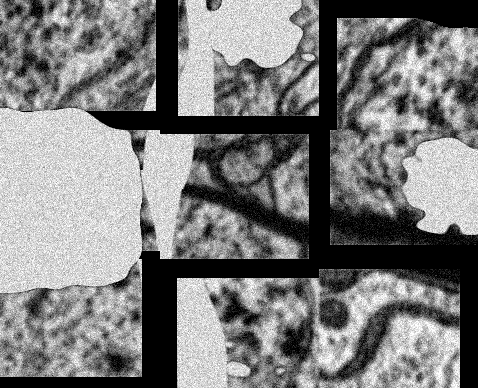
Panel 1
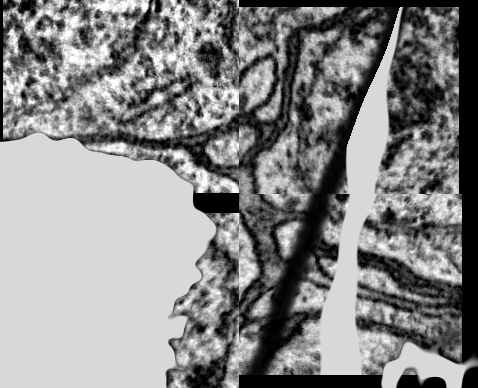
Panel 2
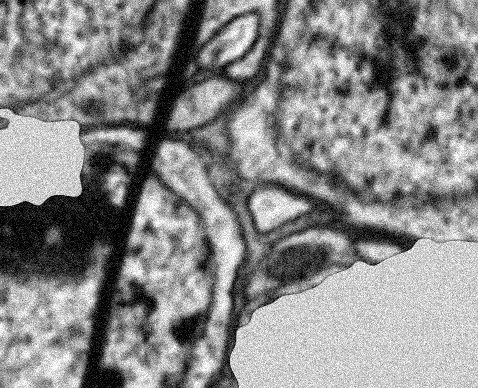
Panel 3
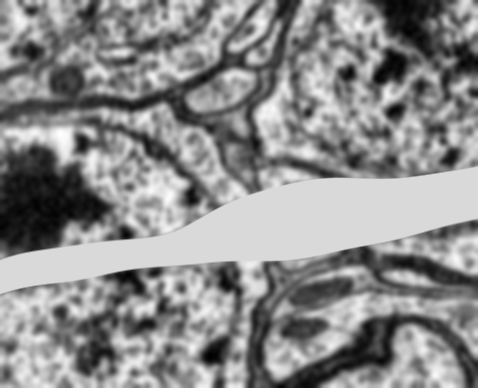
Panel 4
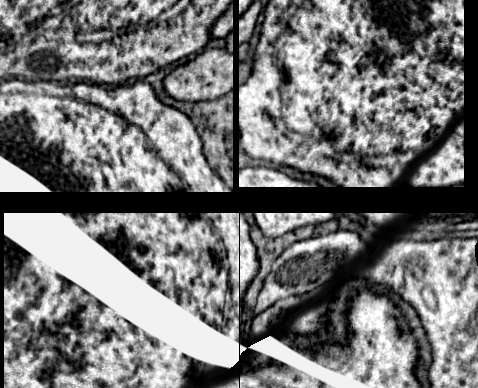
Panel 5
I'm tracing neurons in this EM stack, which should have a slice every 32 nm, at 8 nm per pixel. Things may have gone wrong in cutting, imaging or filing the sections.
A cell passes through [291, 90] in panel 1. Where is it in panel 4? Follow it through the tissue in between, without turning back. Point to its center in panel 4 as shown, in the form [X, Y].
[256, 28]

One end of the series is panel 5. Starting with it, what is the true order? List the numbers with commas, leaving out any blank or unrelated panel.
5, 4, 3, 2, 1

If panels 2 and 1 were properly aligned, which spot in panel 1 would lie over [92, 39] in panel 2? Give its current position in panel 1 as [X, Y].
[99, 41]

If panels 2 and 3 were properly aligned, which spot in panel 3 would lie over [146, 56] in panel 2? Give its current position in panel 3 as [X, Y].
[155, 45]

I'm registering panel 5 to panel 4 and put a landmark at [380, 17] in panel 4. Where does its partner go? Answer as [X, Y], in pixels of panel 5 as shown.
[363, 7]

